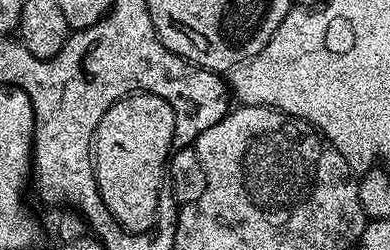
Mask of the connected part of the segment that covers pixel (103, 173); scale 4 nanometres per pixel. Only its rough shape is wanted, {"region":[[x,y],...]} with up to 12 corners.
{"region":[[158,95],[113,103],[94,130],[100,195],[128,231],[154,226],[174,147]]}

